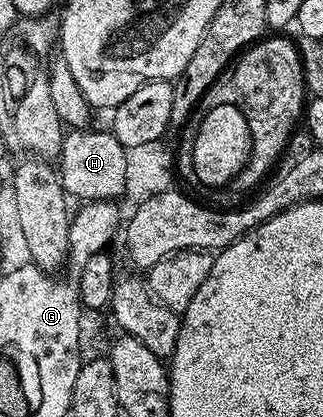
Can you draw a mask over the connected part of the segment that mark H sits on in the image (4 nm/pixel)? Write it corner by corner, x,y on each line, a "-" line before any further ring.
93,128
74,129
67,132
62,138
62,150
56,158
56,172
61,180
63,189
71,198
79,197
79,202
114,201
121,198
125,191
125,175
127,164
125,162
126,149
115,139
113,132
93,133

